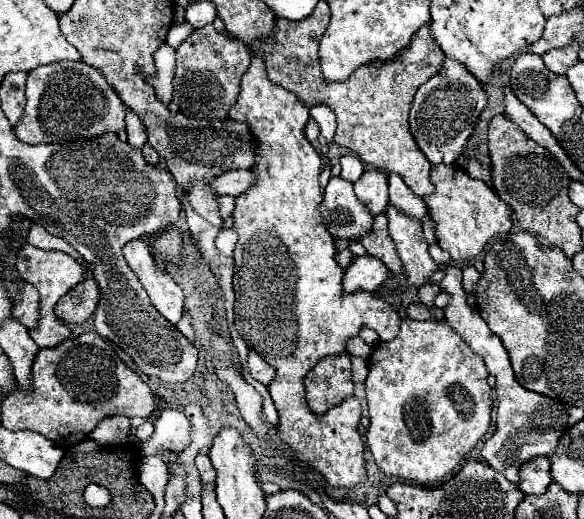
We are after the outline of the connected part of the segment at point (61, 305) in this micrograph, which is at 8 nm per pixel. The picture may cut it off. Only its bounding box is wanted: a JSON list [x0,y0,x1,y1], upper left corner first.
[55,278,99,324]

